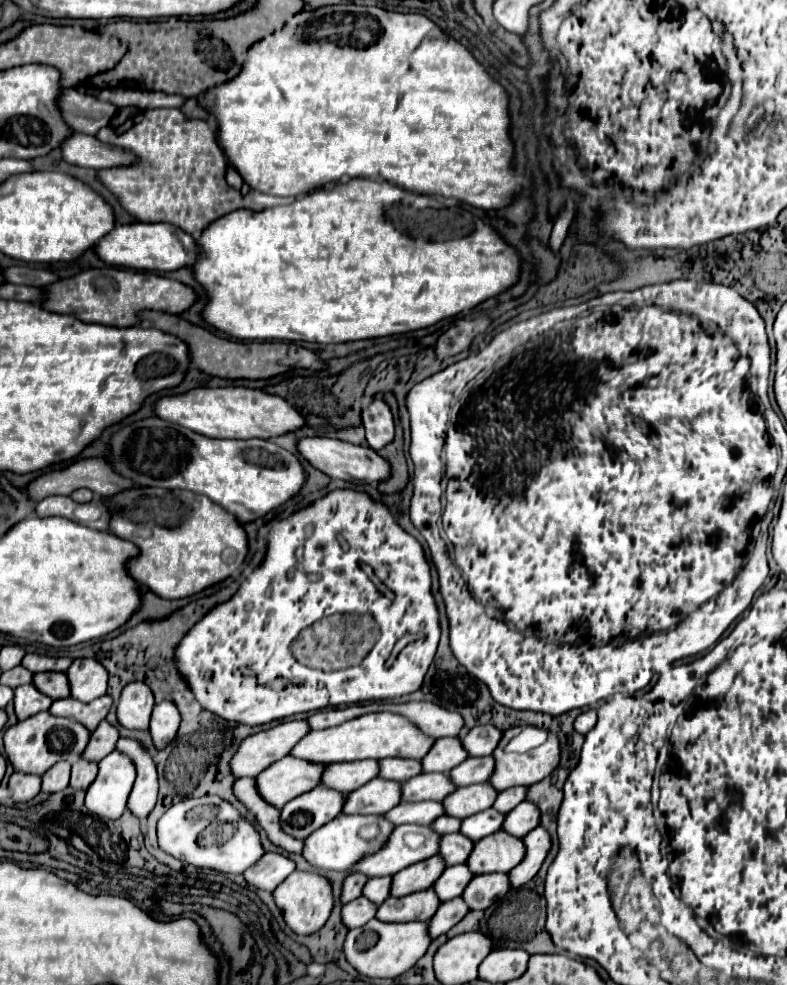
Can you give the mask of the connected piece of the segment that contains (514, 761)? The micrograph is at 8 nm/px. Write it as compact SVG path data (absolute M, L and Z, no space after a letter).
M514 726L504 732L494 756L496 756L496 772L490 778L490 784L494 784L496 790L506 790L512 786L532 786L538 780L544 780L550 776L556 766L560 764L560 742L556 732L550 732L546 744L524 752L504 752L504 746L520 732L520 726Z

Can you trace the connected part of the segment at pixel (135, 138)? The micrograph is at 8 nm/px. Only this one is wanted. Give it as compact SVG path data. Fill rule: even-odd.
M154 108L154 110L144 110L130 118L126 124L118 128L102 128L96 136L100 142L126 148L138 156L138 162L128 168L110 168L110 170L100 170L100 180L114 192L120 200L120 204L136 216L140 222L168 222L184 228L184 232L192 234L194 238L204 232L214 220L222 218L224 214L230 214L240 208L252 208L252 210L262 210L264 206L254 204L252 192L242 196L240 190L234 190L232 186L226 184L224 170L224 154L216 144L214 138L214 128L198 118L186 118L182 110L176 108Z

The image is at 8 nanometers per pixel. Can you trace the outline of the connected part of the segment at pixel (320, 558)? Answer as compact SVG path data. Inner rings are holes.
M334 490L312 506L286 516L268 536L270 560L242 582L236 596L218 604L180 642L176 662L186 676L194 696L212 714L248 726L282 720L300 712L326 706L354 704L364 700L392 700L422 686L440 640L440 614L432 596L430 562L420 542L404 532L388 508L356 490ZM360 612L370 614L380 626L380 644L360 666L342 672L320 672L302 666L290 646L292 640L324 614Z

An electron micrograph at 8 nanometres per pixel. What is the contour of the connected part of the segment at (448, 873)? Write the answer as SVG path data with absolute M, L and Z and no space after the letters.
M468 864L448 866L444 870L444 874L440 876L440 880L436 880L434 890L436 890L436 894L440 894L440 900L446 902L456 896L462 896L462 892L466 890L466 886L470 884L472 878L474 878L474 874L468 868Z

